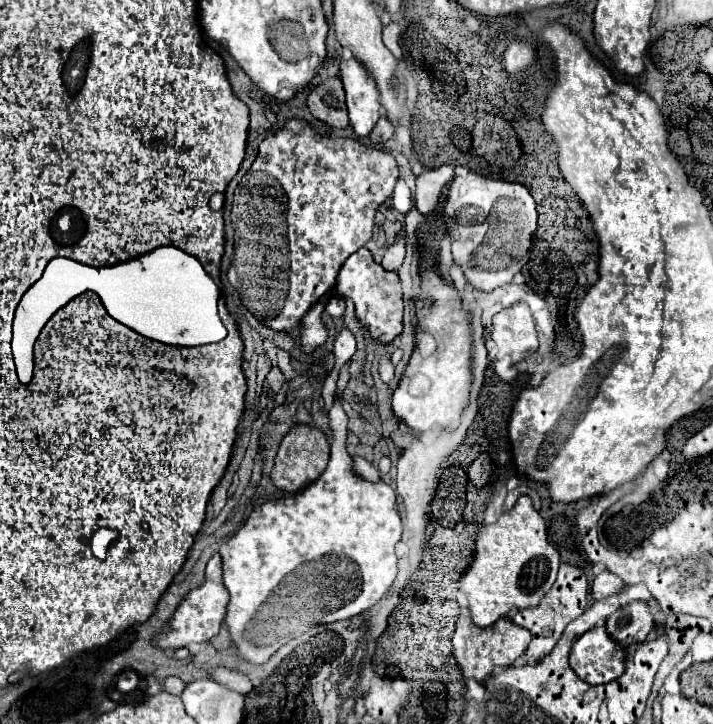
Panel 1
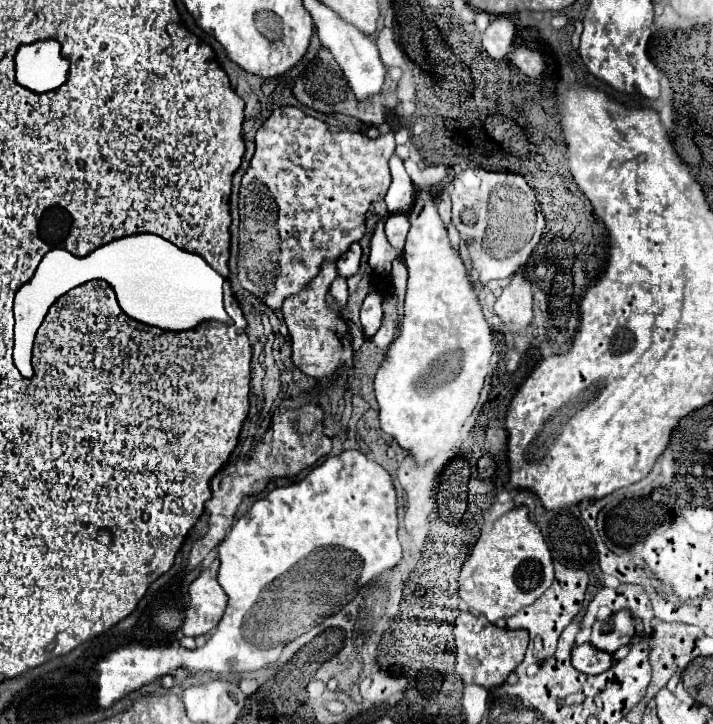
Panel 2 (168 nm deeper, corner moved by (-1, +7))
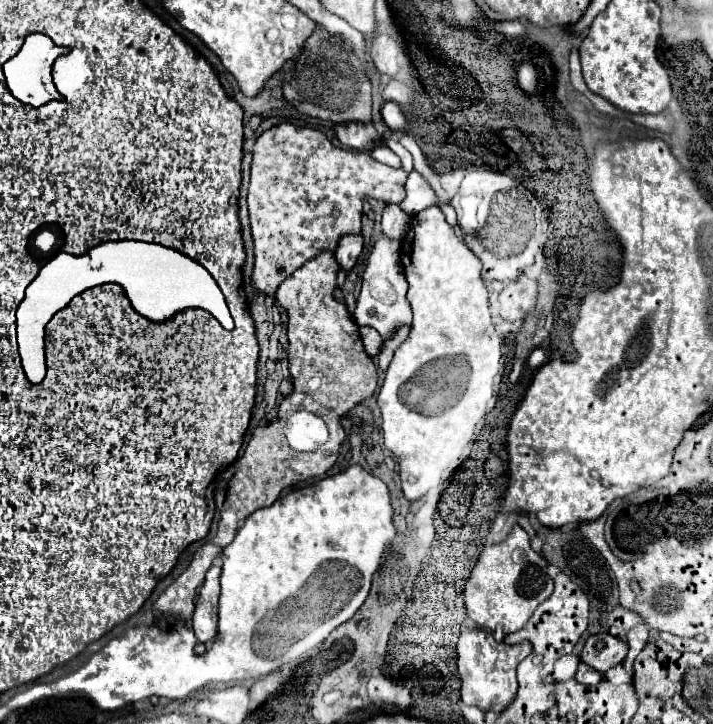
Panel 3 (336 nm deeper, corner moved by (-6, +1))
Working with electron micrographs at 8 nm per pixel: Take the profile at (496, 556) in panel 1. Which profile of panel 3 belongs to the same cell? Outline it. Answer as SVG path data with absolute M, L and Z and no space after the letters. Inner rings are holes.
M515 524L503 542L485 546L465 586L465 608L469 620L485 630L501 626L505 634L517 632L531 618L535 608L553 592L553 580L547 574L549 562L531 548L527 532Z

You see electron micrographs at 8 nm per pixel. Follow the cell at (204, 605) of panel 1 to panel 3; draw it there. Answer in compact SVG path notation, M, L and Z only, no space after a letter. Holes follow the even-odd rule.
M213 564L207 572L207 578L201 586L195 614L193 614L193 632L199 642L211 642L217 634L217 610L219 610L219 576L221 576L221 566Z

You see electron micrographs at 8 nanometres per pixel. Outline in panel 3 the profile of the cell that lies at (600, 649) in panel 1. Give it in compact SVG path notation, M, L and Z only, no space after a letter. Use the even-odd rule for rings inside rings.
M579 662L579 670L577 670L575 678L577 678L577 682L581 682L581 684L595 686L595 684L599 684L599 682L603 680L603 674L599 674L597 670L589 668L585 662Z

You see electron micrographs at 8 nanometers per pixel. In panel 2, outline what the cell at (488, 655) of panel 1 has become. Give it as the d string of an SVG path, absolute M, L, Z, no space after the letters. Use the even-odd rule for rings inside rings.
M460 612L454 624L456 636L456 672L460 674L464 684L478 684L486 690L502 686L510 672L522 662L526 646L528 646L528 632L526 630L508 630L498 628L484 620L484 616L472 616L470 612Z

